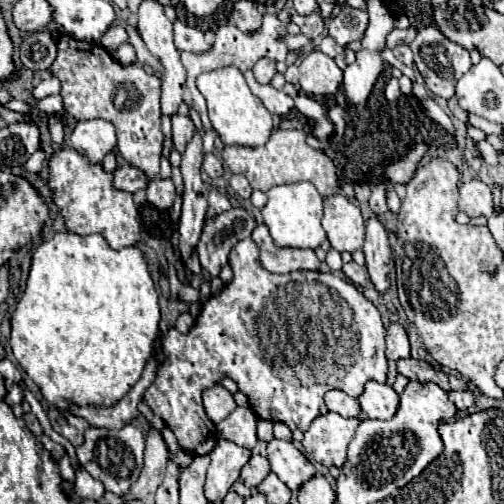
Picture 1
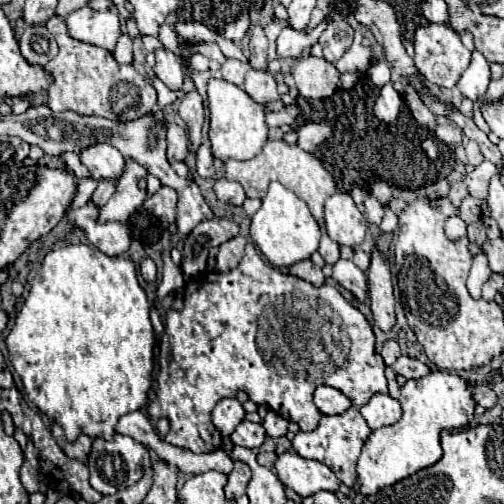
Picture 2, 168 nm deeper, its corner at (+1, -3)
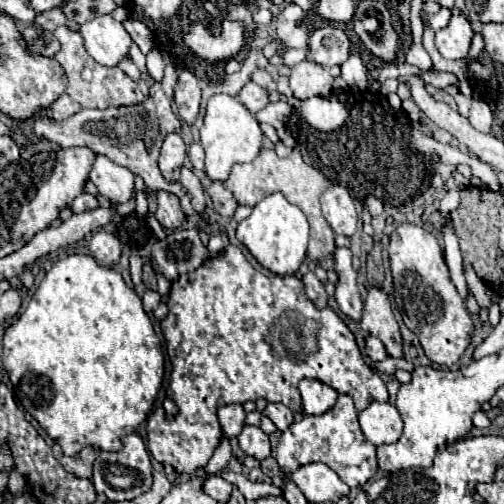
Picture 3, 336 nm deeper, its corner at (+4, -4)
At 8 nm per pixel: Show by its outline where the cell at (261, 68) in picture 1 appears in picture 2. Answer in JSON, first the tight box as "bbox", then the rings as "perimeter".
{"bbox":[244,70,280,104],"perimeter":[[[248,70],[246,82],[244,82],[244,92],[258,104],[270,104],[270,102],[280,100],[274,76],[270,72],[262,72],[262,70]]]}

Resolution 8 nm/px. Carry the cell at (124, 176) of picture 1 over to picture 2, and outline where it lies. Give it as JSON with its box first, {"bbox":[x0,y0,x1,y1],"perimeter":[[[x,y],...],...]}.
{"bbox":[92,180,114,206],"perimeter":[[[102,180],[102,182],[98,182],[98,188],[94,190],[94,194],[92,194],[92,202],[96,204],[96,206],[104,206],[104,202],[108,202],[108,198],[114,194],[114,182],[112,180]]]}

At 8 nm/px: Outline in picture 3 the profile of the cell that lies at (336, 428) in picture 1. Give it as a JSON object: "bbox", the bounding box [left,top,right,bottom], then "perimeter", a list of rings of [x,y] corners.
{"bbox":[277,395,377,489],"perimeter":[[[339,395],[333,409],[323,415],[309,415],[301,421],[293,423],[279,441],[277,461],[285,473],[295,471],[299,465],[307,463],[325,463],[329,465],[351,489],[361,489],[377,471],[375,447],[369,443],[359,429],[357,411],[353,407],[353,399],[349,395]]]}

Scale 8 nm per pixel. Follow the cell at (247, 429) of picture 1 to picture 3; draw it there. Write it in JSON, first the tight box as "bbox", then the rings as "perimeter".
{"bbox":[237,425,271,459],"perimeter":[[[245,425],[237,439],[239,439],[239,447],[241,447],[247,455],[251,455],[251,457],[255,457],[255,459],[265,459],[265,457],[271,453],[271,449],[269,449],[269,439],[267,439],[267,435],[265,435],[259,427]]]}

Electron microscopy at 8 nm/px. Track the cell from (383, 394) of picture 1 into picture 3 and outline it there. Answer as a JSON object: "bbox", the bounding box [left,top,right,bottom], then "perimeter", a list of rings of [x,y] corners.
{"bbox":[359,403,403,445],"perimeter":[[[371,403],[365,411],[359,413],[359,423],[363,435],[373,445],[393,443],[401,437],[403,431],[401,415],[391,403]]]}

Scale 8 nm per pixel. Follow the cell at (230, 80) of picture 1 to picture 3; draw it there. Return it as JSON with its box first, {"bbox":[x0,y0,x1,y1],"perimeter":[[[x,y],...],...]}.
{"bbox":[201,93,263,181],"perimeter":[[[219,93],[209,99],[205,121],[201,127],[201,143],[207,153],[205,171],[207,171],[209,179],[225,181],[235,163],[253,161],[259,155],[261,139],[263,139],[263,131],[255,119],[255,115],[237,97]]]}

